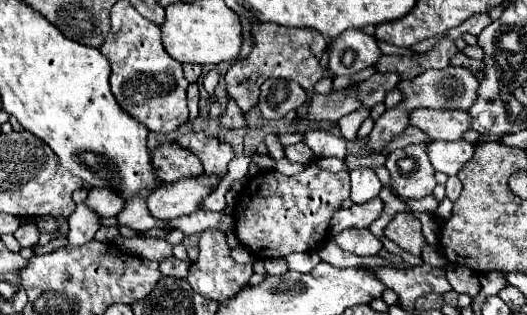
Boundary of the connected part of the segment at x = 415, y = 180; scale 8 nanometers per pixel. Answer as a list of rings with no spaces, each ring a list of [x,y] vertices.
[[[429,143],[425,145],[409,145],[405,149],[397,149],[387,157],[387,169],[393,179],[393,189],[401,197],[421,199],[433,193],[435,169],[427,157]]]

